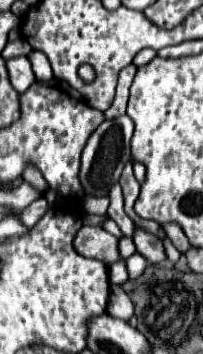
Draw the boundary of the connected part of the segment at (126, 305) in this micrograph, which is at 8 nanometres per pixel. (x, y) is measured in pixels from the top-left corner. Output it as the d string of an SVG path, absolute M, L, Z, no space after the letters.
M110 284L108 314L112 314L114 318L120 318L120 320L130 320L134 314L132 300L128 298L128 294L118 284Z

